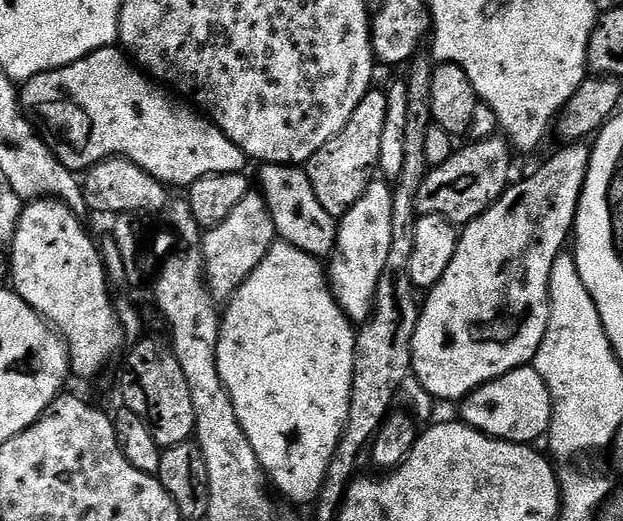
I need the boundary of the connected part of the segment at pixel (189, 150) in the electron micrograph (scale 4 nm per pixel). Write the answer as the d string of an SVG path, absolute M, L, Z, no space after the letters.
M115 45L103 46L101 50L87 54L69 66L42 72L23 83L20 90L20 106L44 137L50 152L54 152L54 156L58 156L66 168L77 172L87 171L89 166L103 158L128 158L138 164L138 168L169 187L187 188L202 176L238 174L245 169L244 165L249 165L248 155L235 146L211 120L205 120L191 105L175 100L180 101L137 69L123 49Z

